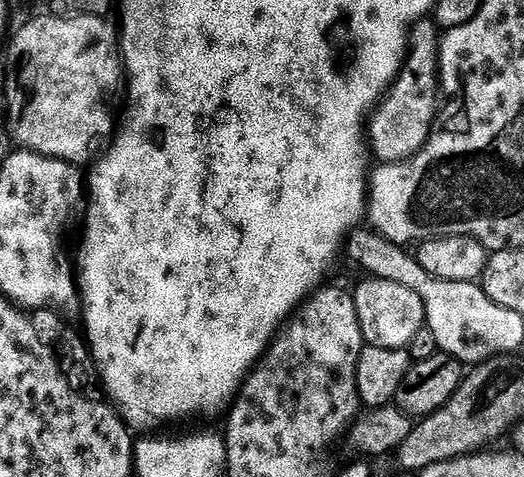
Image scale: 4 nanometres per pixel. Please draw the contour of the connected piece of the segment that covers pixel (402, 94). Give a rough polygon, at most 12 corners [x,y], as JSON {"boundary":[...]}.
{"boundary":[[416,21],[404,68],[367,122],[372,155],[404,163],[438,115],[441,36]]}

